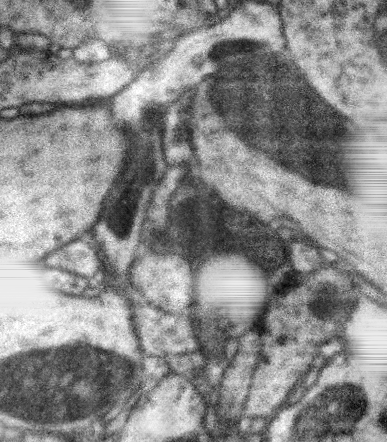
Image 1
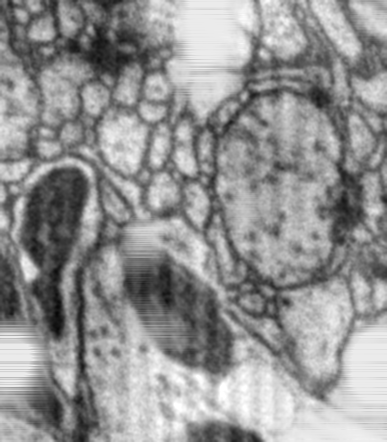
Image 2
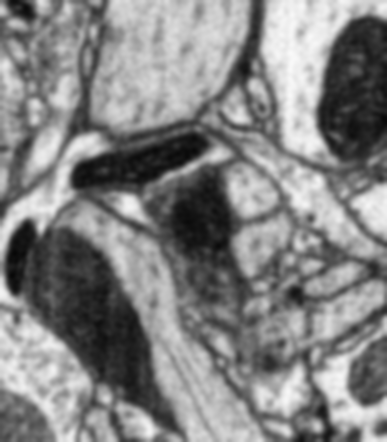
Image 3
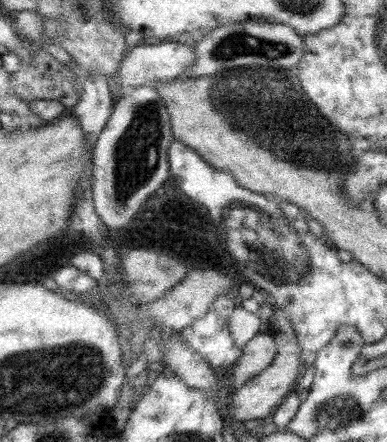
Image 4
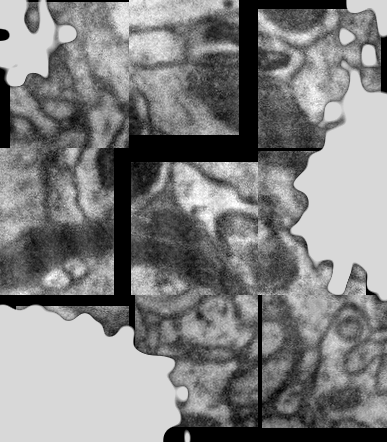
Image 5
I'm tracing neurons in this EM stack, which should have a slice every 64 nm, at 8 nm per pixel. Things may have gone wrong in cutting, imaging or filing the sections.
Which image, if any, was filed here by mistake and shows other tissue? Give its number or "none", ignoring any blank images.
2

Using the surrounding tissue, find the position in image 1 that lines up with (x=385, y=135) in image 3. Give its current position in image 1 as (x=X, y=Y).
(x=99, y=409)

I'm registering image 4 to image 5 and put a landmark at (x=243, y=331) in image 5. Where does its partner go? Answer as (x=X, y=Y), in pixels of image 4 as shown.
(x=237, y=347)

